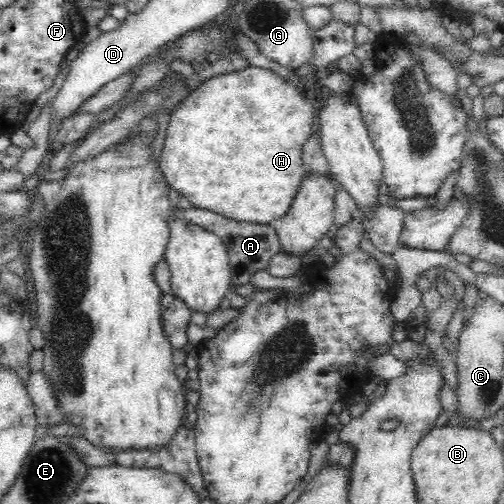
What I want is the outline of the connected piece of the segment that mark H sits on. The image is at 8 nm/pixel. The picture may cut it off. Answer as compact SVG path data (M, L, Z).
M248 65L242 70L226 72L204 80L198 87L190 91L188 96L178 104L171 112L170 126L166 130L166 142L160 158L160 170L170 185L170 189L184 195L194 207L204 208L217 212L226 218L240 222L259 222L260 224L272 223L278 217L284 216L294 201L306 171L303 169L303 145L310 138L315 130L317 112L312 104L310 92L306 92L296 82L282 78L277 72L260 68L259 66Z

